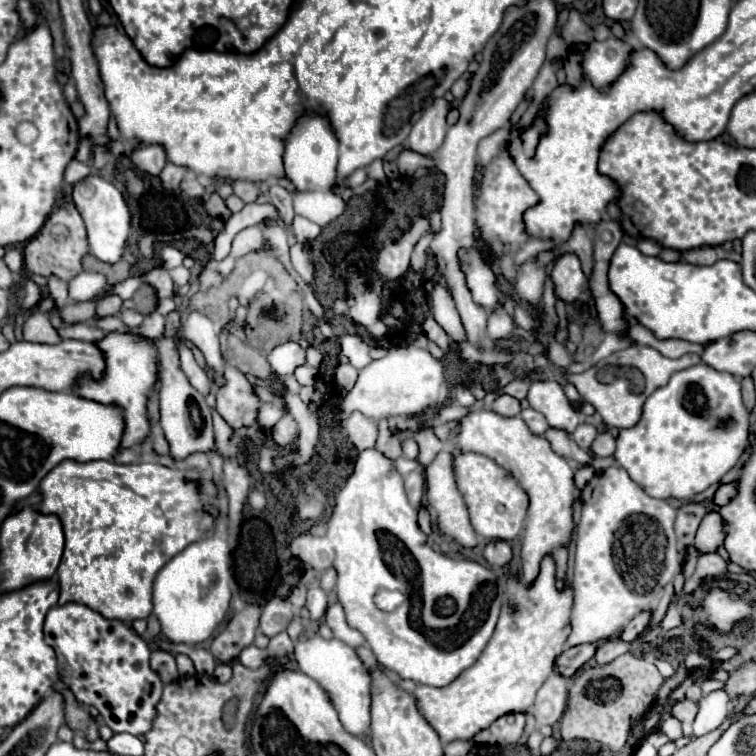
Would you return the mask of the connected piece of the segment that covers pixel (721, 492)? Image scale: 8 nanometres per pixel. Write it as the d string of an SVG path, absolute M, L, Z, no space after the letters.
M728 482L728 484L722 484L714 496L714 502L718 506L724 506L728 504L734 496L736 496L736 488L738 488L738 482Z

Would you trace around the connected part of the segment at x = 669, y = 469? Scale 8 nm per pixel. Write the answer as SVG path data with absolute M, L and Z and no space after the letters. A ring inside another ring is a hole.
M696 364L686 370L674 372L666 386L658 388L644 404L640 422L634 428L620 430L616 440L614 458L640 484L652 498L680 498L690 500L704 492L710 484L718 482L728 470L732 470L742 452L746 450L750 432L750 416L742 404L740 380L728 372L718 372L708 364Z

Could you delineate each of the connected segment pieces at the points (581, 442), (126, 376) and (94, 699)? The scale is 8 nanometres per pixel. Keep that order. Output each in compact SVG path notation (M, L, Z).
M580 424L578 428L576 428L576 432L574 432L574 442L582 448L582 450L590 450L590 446L592 446L592 442L594 442L594 438L596 438L596 434L598 434L598 430L594 428L594 426L590 426L590 424Z
M108 332L104 340L98 342L98 348L106 356L106 376L100 382L90 378L82 378L78 382L76 394L88 400L96 400L102 404L118 404L124 408L126 430L122 436L122 448L128 448L136 442L142 442L150 434L150 420L146 414L146 402L152 392L152 386L158 378L158 350L152 346L150 340L134 336L134 334L118 334Z
M64 604L54 606L46 614L44 620L44 640L54 648L56 660L58 660L58 674L60 680L72 690L74 698L82 706L94 706L104 724L114 732L130 732L132 736L144 736L150 728L154 718L158 716L156 704L162 698L162 680L160 676L150 668L150 648L148 644L126 624L120 620L106 620L98 612L86 608L84 604Z

